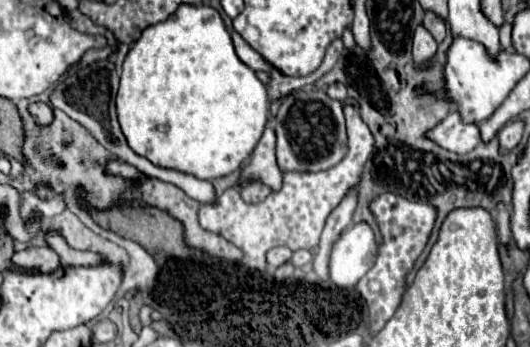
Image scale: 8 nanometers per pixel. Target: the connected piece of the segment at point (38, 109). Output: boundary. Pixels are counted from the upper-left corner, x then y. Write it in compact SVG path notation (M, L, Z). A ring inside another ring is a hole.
M31 103L29 105L29 113L35 117L35 123L37 125L49 125L53 123L53 109L47 105L47 103Z

